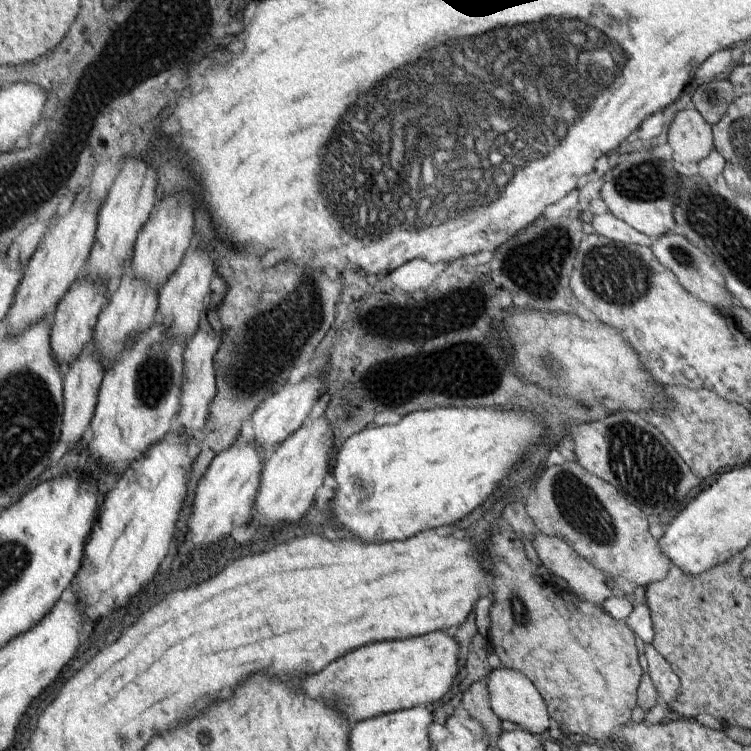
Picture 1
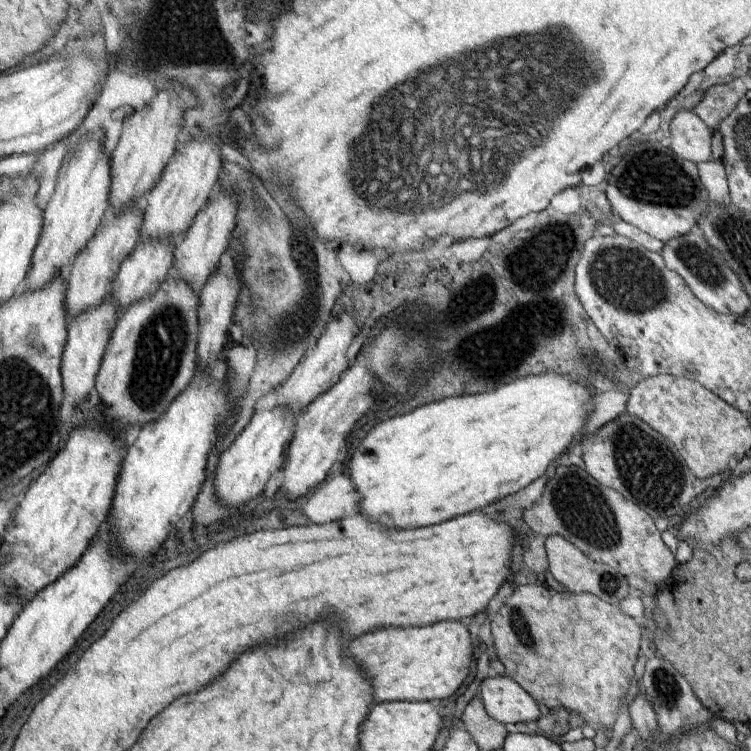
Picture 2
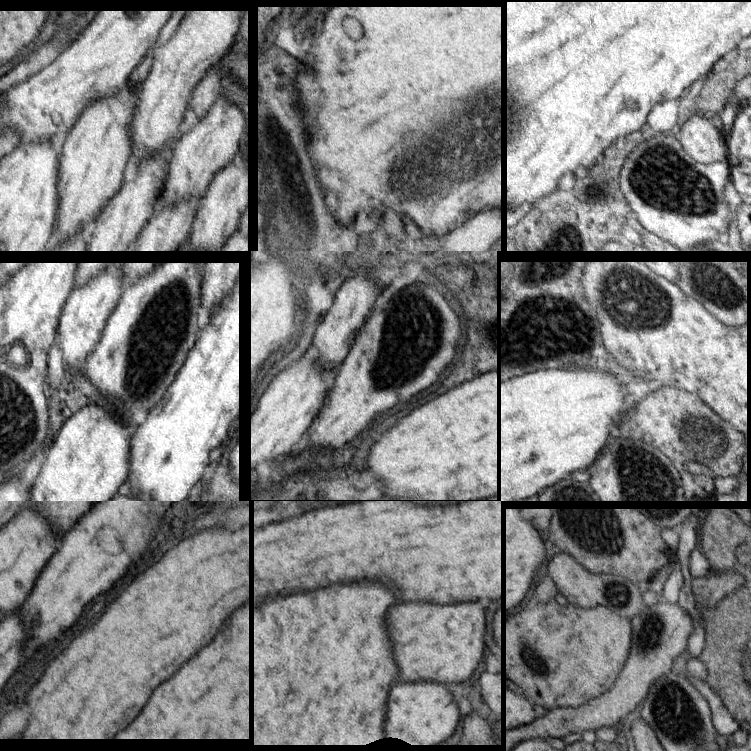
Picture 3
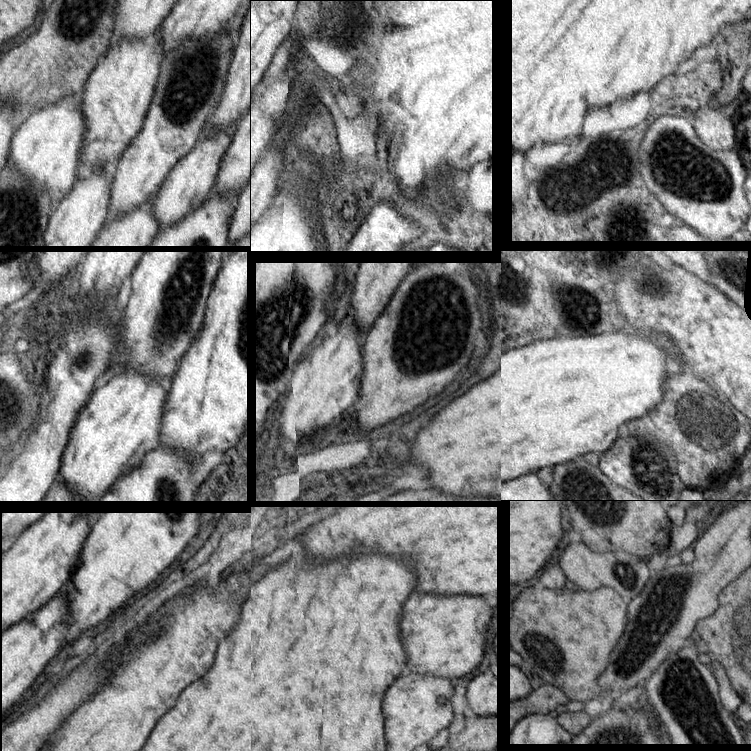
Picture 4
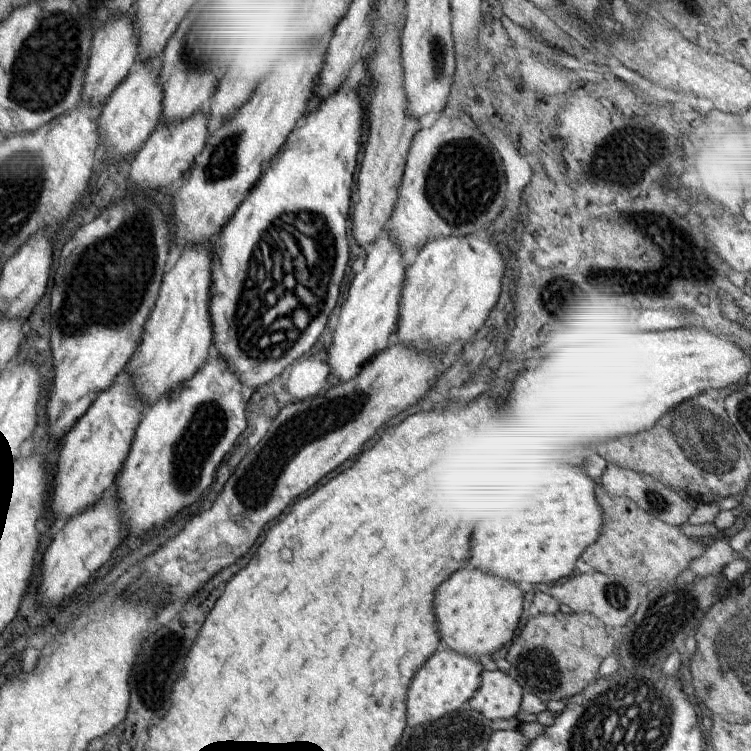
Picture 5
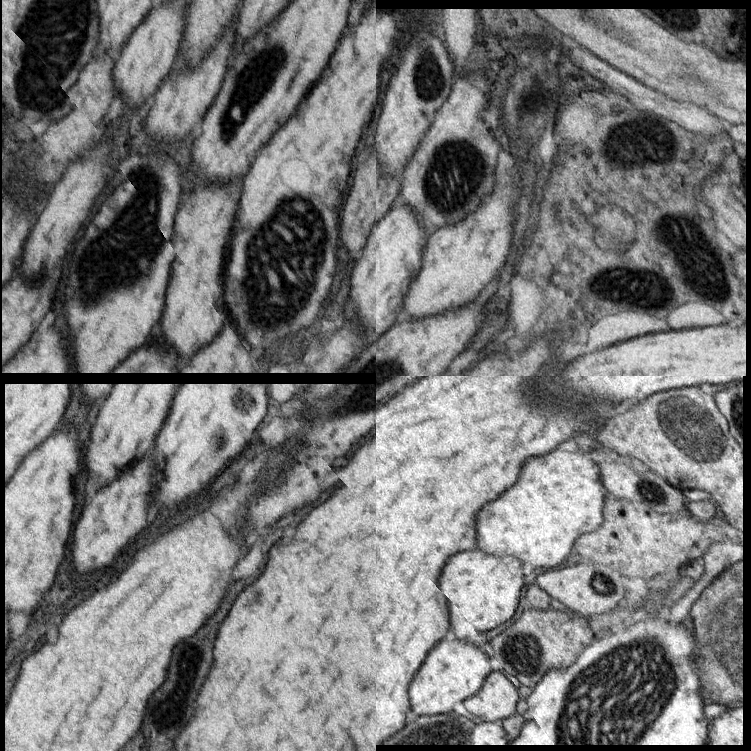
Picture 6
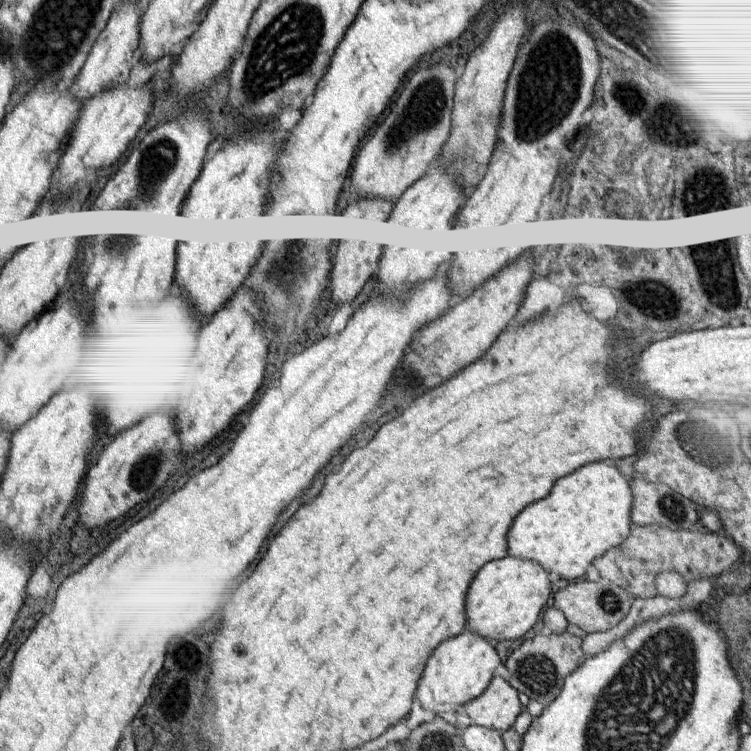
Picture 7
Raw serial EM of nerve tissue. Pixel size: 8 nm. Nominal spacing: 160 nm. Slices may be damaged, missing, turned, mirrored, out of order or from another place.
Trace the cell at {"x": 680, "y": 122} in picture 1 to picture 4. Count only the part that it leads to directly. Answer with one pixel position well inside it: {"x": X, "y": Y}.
{"x": 713, "y": 127}

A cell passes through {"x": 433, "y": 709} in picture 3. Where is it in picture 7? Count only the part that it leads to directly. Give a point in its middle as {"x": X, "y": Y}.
{"x": 460, "y": 669}

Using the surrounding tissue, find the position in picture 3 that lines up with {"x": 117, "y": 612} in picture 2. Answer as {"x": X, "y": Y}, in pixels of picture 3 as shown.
{"x": 115, "y": 600}

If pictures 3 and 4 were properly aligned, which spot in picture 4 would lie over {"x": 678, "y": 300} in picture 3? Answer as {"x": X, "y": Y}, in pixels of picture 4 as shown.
{"x": 682, "y": 279}

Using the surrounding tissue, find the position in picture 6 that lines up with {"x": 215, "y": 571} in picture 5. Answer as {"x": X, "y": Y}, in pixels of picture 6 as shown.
{"x": 224, "y": 585}

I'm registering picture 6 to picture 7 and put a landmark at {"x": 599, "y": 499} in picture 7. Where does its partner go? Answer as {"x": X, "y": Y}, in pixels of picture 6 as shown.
{"x": 586, "y": 483}

